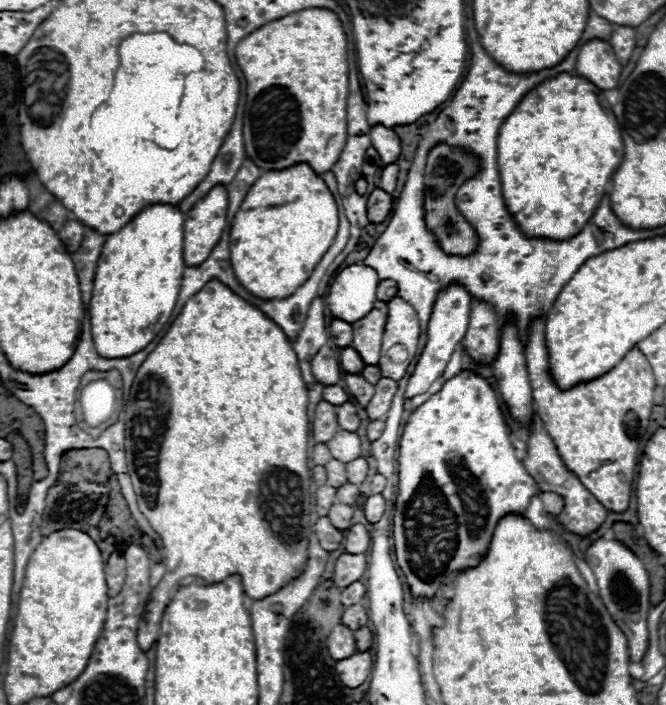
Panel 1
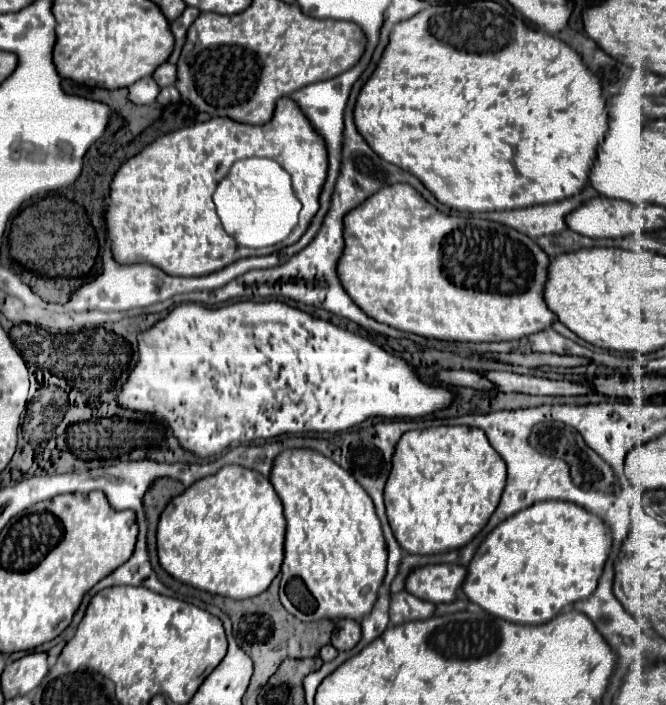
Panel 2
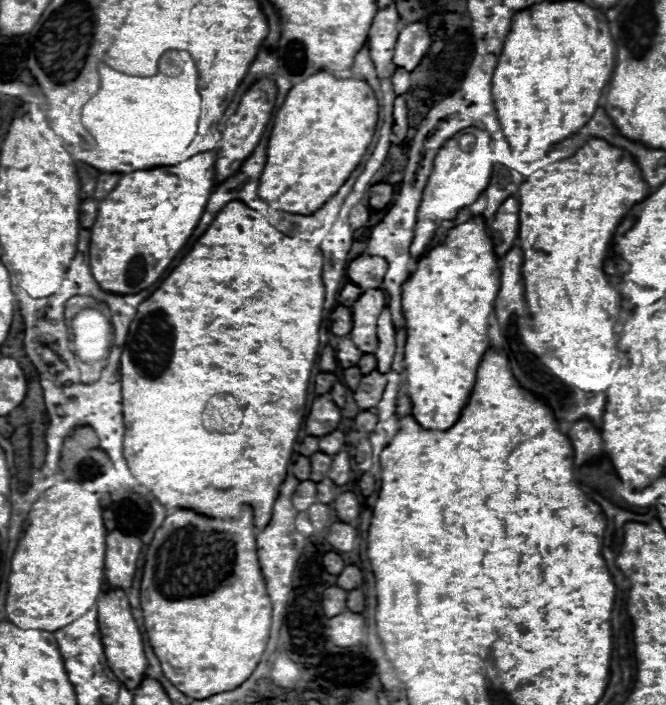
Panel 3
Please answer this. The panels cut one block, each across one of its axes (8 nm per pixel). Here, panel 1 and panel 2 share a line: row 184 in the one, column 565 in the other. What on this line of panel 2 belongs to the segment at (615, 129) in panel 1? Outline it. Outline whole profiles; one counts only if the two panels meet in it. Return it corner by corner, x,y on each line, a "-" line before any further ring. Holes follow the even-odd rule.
536,502
500,522
468,564
462,592
492,616
520,624
544,624
564,606
588,598
610,552
604,522
572,502

